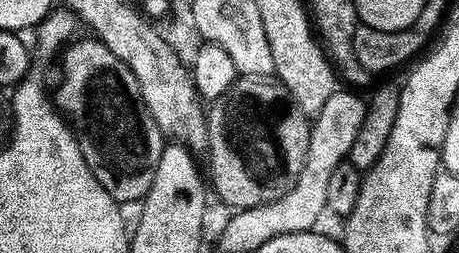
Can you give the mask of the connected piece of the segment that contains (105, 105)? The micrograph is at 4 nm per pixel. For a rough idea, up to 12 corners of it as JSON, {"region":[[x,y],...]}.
{"region":[[73,40],[54,97],[116,202],[154,183],[166,138],[130,67]]}

